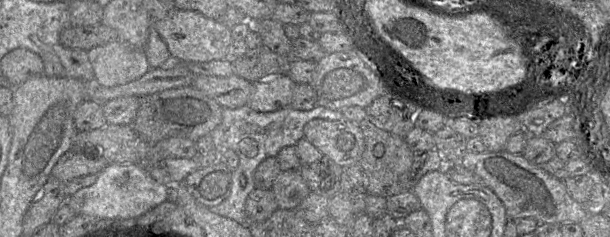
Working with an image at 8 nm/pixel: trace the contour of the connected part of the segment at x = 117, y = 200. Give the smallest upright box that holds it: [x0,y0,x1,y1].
[67,164,169,219]

